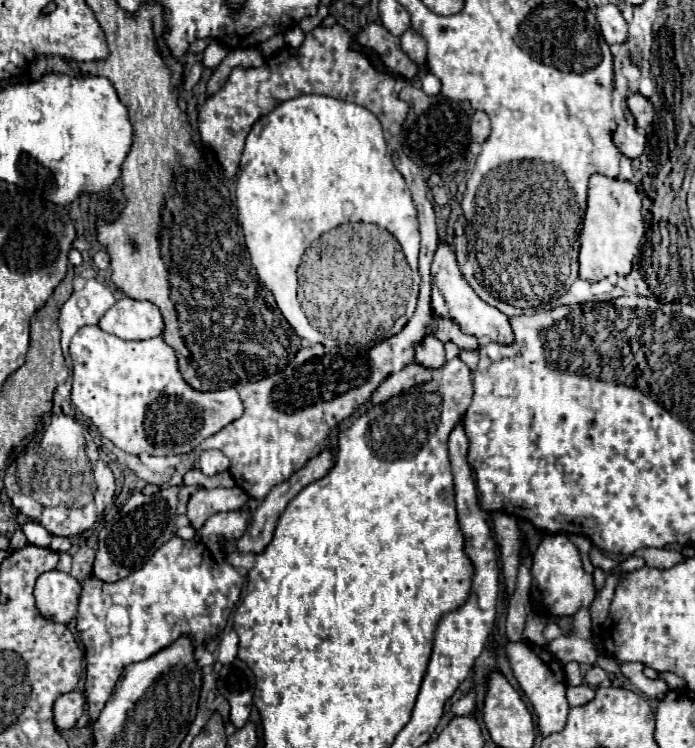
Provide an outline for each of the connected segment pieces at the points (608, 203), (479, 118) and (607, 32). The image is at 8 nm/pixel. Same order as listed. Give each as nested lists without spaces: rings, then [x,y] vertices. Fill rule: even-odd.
[[[600,174],[590,176],[588,208],[580,232],[580,276],[582,278],[590,282],[598,282],[612,274],[626,276],[632,270],[634,256],[640,250],[644,238],[644,218],[640,210],[642,210],[642,200],[632,182],[620,178],[608,178]]]
[[[476,112],[472,116],[470,134],[472,134],[472,140],[478,144],[484,144],[484,140],[490,136],[490,118],[484,112]]]
[[[614,4],[598,6],[596,20],[598,20],[602,36],[608,44],[616,44],[616,42],[626,40],[628,26],[626,26],[626,20],[622,18],[622,12],[618,10],[618,6],[614,6]]]

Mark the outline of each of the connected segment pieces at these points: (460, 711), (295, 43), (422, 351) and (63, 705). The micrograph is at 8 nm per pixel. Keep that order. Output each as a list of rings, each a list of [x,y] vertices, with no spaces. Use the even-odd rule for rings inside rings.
[[[471,689],[467,695],[464,695],[460,700],[455,702],[451,709],[456,716],[464,716],[472,713],[475,709],[476,693]]]
[[[294,26],[294,28],[290,28],[290,30],[284,34],[284,38],[286,38],[286,46],[298,48],[298,46],[304,42],[304,32],[302,32],[298,26]]]
[[[426,336],[416,348],[414,362],[426,368],[434,368],[434,370],[440,368],[444,364],[444,344],[434,336]]]
[[[68,692],[54,704],[54,724],[58,730],[70,730],[76,726],[84,712],[84,696],[80,692]]]

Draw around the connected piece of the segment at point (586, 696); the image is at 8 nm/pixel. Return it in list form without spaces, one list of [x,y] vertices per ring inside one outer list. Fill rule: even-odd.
[[[582,684],[580,686],[568,686],[566,698],[570,707],[586,704],[594,696],[594,690],[590,686]],[[574,694],[574,696],[572,696]]]

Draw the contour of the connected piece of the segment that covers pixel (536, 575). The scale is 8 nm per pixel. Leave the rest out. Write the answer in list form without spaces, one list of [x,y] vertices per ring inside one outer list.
[[[548,534],[540,542],[532,562],[532,590],[530,598],[540,602],[554,616],[574,616],[580,608],[588,608],[596,596],[592,576],[584,572],[578,548],[566,534]]]

